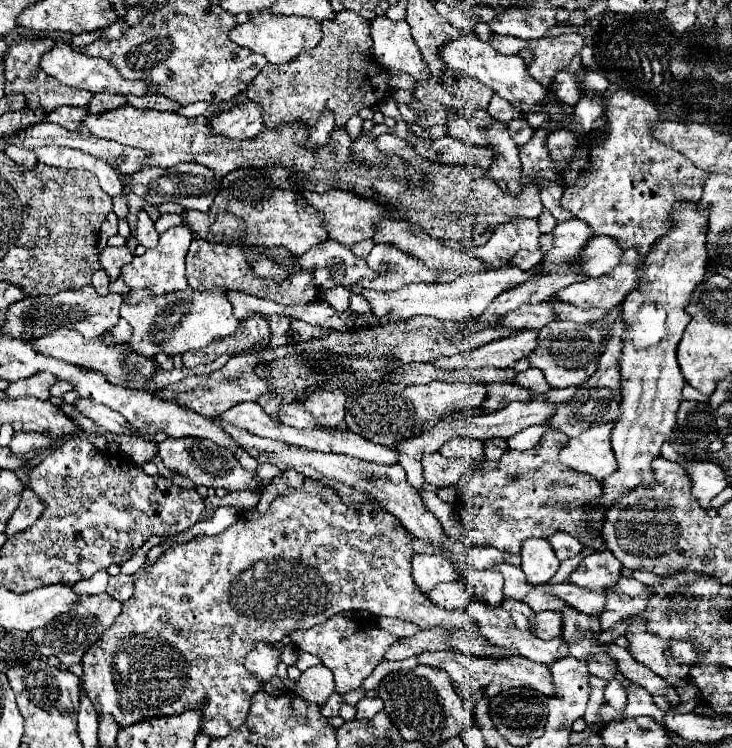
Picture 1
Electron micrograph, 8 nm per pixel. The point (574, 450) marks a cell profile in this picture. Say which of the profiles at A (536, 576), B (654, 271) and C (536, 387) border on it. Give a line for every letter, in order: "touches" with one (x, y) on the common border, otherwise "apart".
A: apart
B: touches (613, 453)
C: apart

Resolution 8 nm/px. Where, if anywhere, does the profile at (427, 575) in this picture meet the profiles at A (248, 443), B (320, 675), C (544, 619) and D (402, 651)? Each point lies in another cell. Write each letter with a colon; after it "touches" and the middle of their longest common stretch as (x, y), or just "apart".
A: touches (451, 565)
B: apart
C: apart
D: apart

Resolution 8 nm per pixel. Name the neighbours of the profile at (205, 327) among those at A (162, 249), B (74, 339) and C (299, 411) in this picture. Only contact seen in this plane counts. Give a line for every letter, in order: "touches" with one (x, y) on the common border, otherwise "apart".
A: touches (155, 295)
B: touches (127, 348)
C: apart

